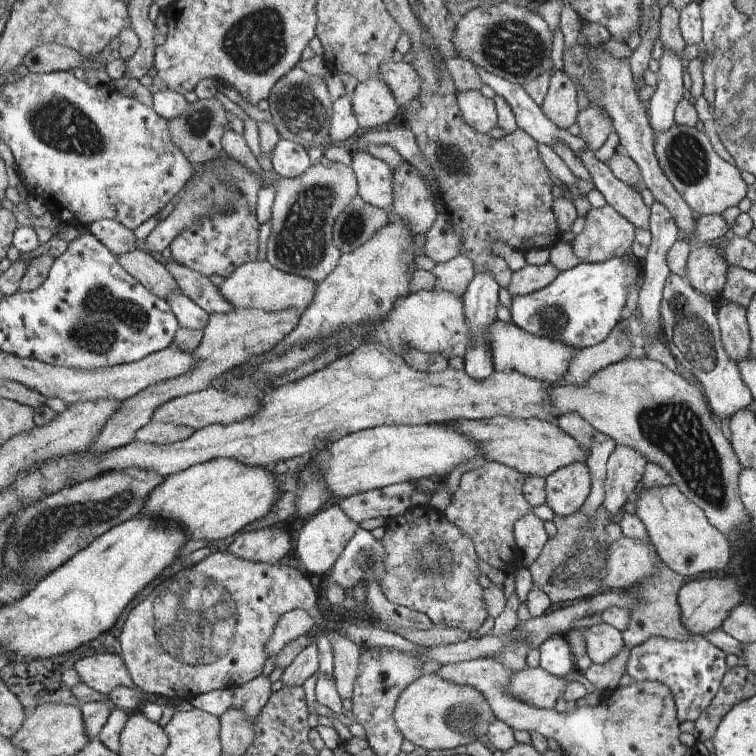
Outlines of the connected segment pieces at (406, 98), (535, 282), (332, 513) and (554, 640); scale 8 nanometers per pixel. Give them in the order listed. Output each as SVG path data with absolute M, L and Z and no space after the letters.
M392 60L381 64L380 79L385 81L398 104L407 107L412 100L418 98L422 90L422 80L417 69L410 63Z
M551 262L545 265L526 265L518 271L514 271L512 282L507 290L511 296L522 296L542 290L552 284L560 274Z
M338 504L324 508L300 528L298 538L296 538L295 555L306 566L308 573L327 577L338 560L338 556L342 555L346 544L350 542L358 528L360 528L360 523L350 520L350 516L346 516L346 512L342 512Z
M554 635L540 646L540 667L554 676L566 676L574 670L575 661L566 636Z

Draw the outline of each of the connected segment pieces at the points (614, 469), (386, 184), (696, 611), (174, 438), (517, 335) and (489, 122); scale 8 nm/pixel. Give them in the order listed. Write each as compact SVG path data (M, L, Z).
M617 444L609 458L605 480L606 498L602 504L610 516L619 518L623 513L624 504L644 478L646 463L646 456L642 452Z
M357 150L352 155L351 167L357 178L357 194L387 213L394 213L394 170L386 161L367 151Z
M713 575L712 578L700 578L700 580L690 580L683 584L677 594L678 604L681 608L681 620L684 628L690 634L698 634L702 637L708 632L714 632L721 628L730 616L730 612L743 603L744 596L738 590L738 584L728 576L720 578Z
M150 421L136 432L136 441L150 444L168 445L190 438L196 432L190 426L166 424Z
M494 320L494 324L488 328L490 352L492 352L492 364L495 371L518 372L534 380L546 380L551 385L561 384L566 372L570 368L570 360L578 352L578 348L570 348L562 342L542 338L536 334L530 334L513 322Z
M479 90L458 92L461 113L466 124L476 132L487 133L496 126L494 100L486 97Z

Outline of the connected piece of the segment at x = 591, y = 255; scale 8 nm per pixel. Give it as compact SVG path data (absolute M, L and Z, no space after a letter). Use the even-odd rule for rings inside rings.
M610 204L592 207L582 221L584 228L571 245L583 263L606 262L631 252L635 228Z

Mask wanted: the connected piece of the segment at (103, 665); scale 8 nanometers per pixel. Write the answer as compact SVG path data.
M94 654L77 660L73 668L82 683L102 694L110 694L120 686L136 687L121 654Z

